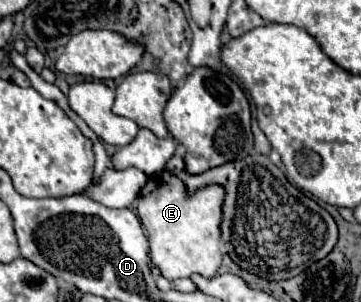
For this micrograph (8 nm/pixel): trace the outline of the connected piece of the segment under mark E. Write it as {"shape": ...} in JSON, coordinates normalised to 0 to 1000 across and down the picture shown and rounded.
{"shape":[[[463,566],[418,579],[396,632],[385,632],[385,725],[407,758],[407,785],[418,805],[418,877],[429,877],[446,911],[468,930],[529,917],[551,904],[562,917],[596,917],[612,884],[612,679],[623,632],[607,613],[579,613],[540,646],[518,652],[512,613],[474,586]]]}

